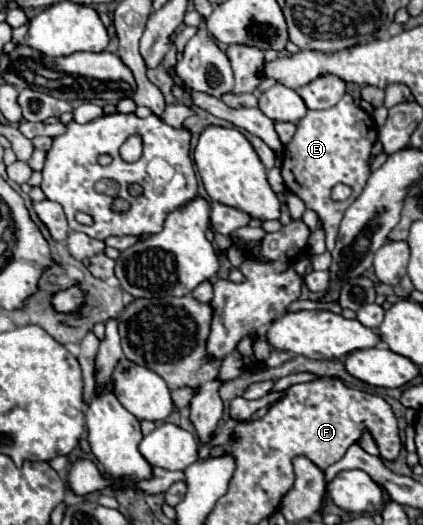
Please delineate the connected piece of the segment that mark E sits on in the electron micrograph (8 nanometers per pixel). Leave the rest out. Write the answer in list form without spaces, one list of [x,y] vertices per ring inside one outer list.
[[[349,93],[343,95],[343,99],[323,111],[307,111],[307,115],[297,123],[297,131],[293,139],[283,149],[283,165],[281,175],[287,185],[287,189],[297,195],[307,209],[315,211],[323,231],[327,249],[333,251],[337,235],[339,235],[339,223],[345,213],[345,203],[331,199],[331,189],[337,183],[345,183],[353,189],[353,199],[347,201],[353,203],[357,195],[361,195],[367,177],[369,177],[369,159],[371,159],[371,147],[377,139],[377,125],[369,113],[365,113],[361,107],[353,103],[353,97]]]

